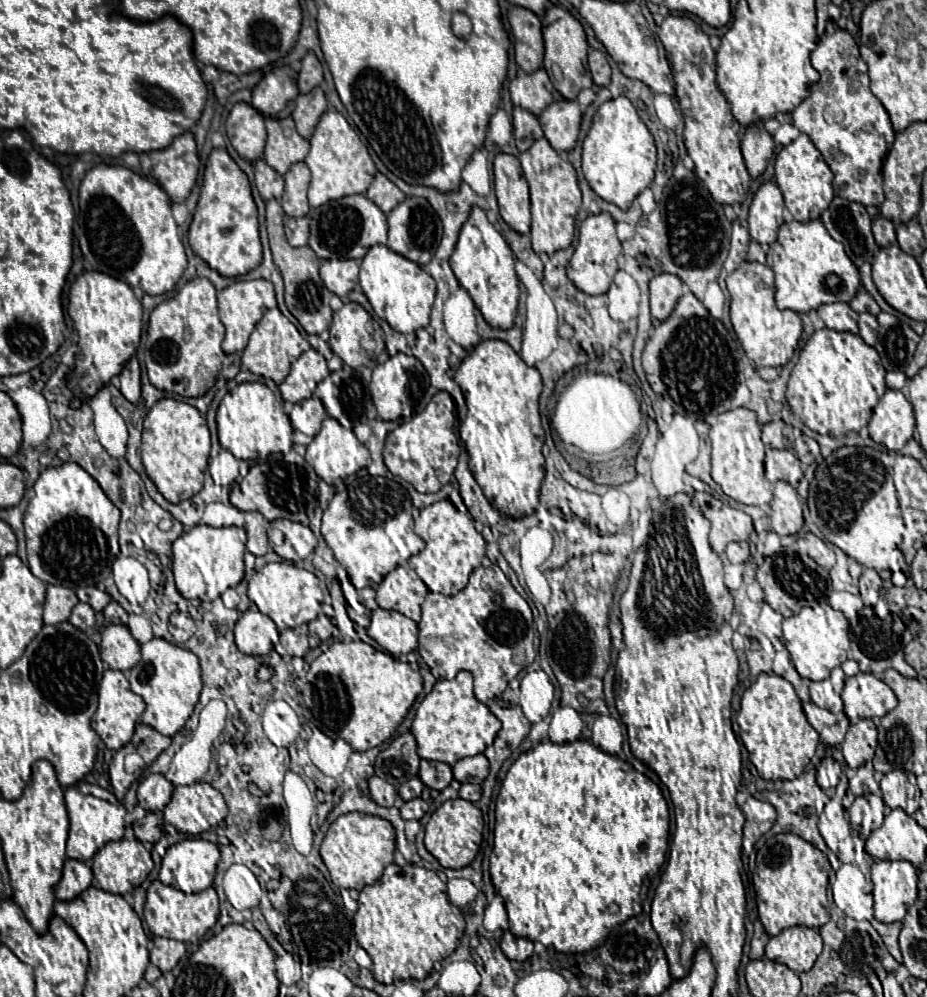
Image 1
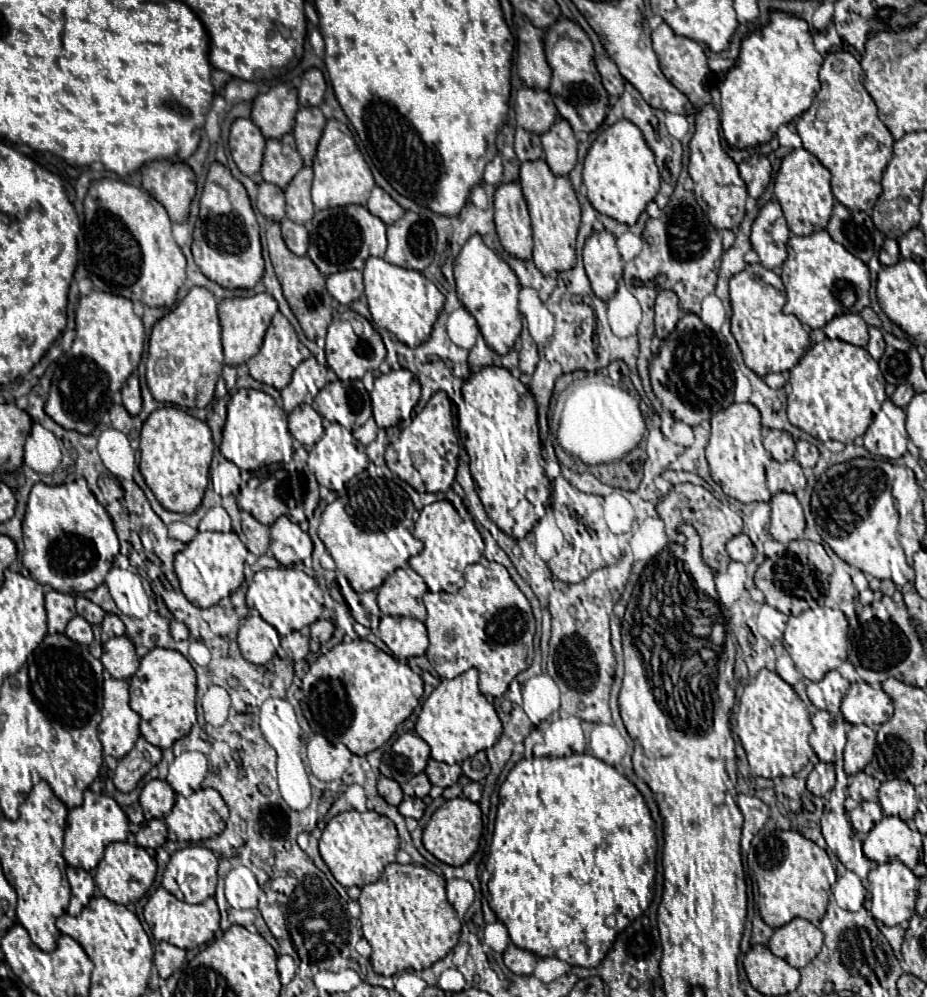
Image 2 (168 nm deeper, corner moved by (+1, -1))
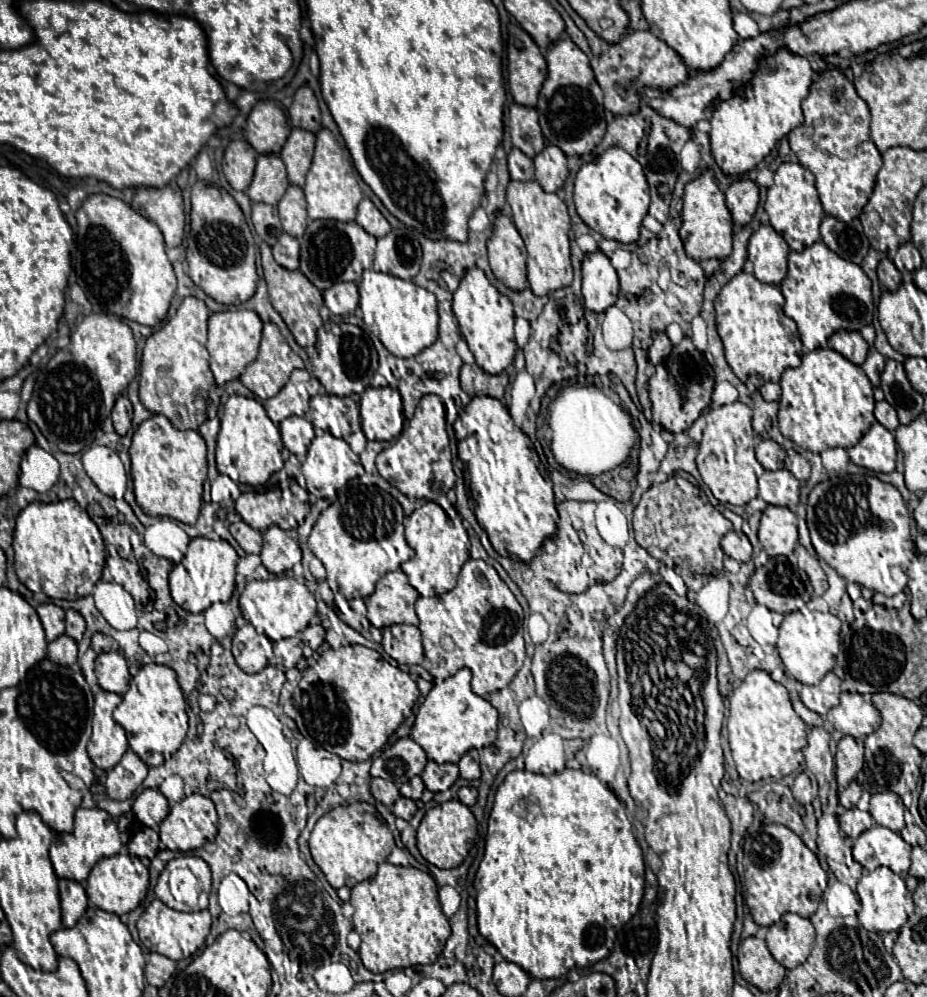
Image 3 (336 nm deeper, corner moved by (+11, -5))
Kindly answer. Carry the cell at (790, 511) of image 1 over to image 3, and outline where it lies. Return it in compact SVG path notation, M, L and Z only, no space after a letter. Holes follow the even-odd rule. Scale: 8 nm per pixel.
M767 507L761 517L759 541L769 557L789 555L797 545L797 517L787 507Z

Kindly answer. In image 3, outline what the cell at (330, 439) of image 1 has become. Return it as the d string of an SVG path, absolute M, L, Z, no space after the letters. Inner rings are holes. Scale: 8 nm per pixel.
M327 431L319 433L319 435L311 441L307 459L305 459L305 463L301 465L301 469L303 469L305 481L315 489L315 495L317 495L317 497L325 497L325 499L331 501L336 498L337 491L339 491L349 479L361 477L361 475L365 473L361 461L359 461L359 455L355 455L355 453L351 451L351 447L349 447L343 439L337 439L337 437L333 437L331 433L327 433Z

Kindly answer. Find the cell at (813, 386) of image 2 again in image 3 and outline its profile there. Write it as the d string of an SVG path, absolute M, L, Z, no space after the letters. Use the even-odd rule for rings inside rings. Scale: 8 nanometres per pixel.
M829 347L811 351L803 355L803 363L799 367L785 369L785 373L781 375L781 389L783 393L779 399L779 431L783 433L783 437L791 439L799 447L809 449L813 453L821 453L827 447L849 449L855 443L859 443L865 431L875 423L875 415L873 415L875 399L867 375L863 375L861 367L853 365L849 359L845 359L841 353Z

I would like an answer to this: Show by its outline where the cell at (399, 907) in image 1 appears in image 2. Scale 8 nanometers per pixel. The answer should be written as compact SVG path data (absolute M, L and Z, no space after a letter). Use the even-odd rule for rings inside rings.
M389 863L383 871L383 877L377 883L369 883L361 889L359 905L361 905L359 921L363 923L361 931L373 949L371 965L373 965L373 971L379 975L391 977L399 971L429 969L433 963L443 959L459 941L461 921L445 897L445 877L429 871L423 865Z

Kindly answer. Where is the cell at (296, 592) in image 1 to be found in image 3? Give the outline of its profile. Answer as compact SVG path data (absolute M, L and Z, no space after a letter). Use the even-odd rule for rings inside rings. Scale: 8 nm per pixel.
M275 577L267 581L249 581L239 597L239 607L247 623L255 627L257 633L267 635L271 641L293 637L309 625L313 615L317 615L317 601L313 593L299 581L291 577Z

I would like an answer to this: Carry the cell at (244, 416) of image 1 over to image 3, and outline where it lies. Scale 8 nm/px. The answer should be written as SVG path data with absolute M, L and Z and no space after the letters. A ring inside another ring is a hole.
M231 395L225 403L221 417L221 431L217 437L215 461L221 475L229 475L233 481L245 485L265 485L273 473L283 469L283 441L277 425L267 417L263 405L257 399Z

